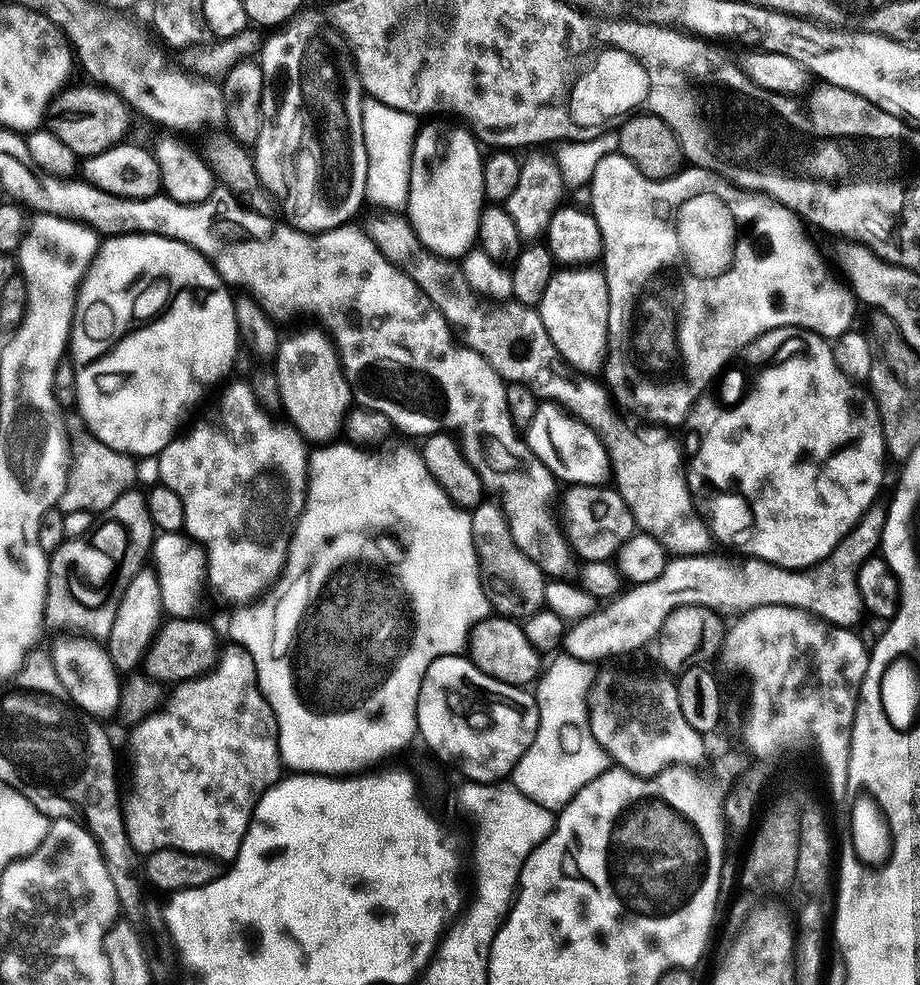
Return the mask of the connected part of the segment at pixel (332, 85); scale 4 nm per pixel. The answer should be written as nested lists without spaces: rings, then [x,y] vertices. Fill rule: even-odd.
[[[311,6],[296,13],[287,24],[273,31],[268,41],[263,41],[258,52],[258,63],[264,75],[264,93],[262,94],[262,134],[258,134],[254,145],[256,173],[261,183],[274,194],[278,201],[279,211],[283,219],[300,232],[329,232],[331,228],[342,228],[360,207],[365,207],[364,191],[366,190],[366,142],[362,138],[362,102],[366,93],[360,87],[360,75],[356,73],[356,65],[348,50],[344,35],[340,33],[327,15],[315,12]]]

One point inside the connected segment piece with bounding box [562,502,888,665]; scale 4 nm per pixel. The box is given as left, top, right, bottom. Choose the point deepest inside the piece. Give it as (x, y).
(829, 591)

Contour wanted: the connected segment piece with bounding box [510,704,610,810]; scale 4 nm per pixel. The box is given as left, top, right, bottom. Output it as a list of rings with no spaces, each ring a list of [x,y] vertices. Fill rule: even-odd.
[[[572,704],[568,708],[560,708],[560,712],[544,712],[544,728],[538,726],[538,734],[534,742],[530,742],[530,750],[522,754],[518,766],[514,766],[510,783],[526,798],[534,798],[538,806],[546,806],[559,810],[567,806],[586,786],[586,782],[594,782],[598,774],[610,767],[606,750],[598,746],[594,734],[590,730],[590,722],[584,724],[588,708],[580,708],[580,712],[572,712]]]

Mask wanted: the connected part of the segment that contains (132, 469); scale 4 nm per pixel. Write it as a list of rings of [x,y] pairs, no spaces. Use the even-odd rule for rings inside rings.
[[[72,414],[67,417],[68,422],[68,439],[72,442],[72,466],[68,471],[68,485],[62,494],[58,505],[61,512],[73,512],[74,510],[86,510],[93,514],[107,513],[110,506],[114,506],[114,502],[118,502],[118,498],[122,498],[122,494],[133,491],[136,480],[136,464],[137,461],[131,456],[127,456],[124,452],[114,450],[110,446],[106,446],[106,442],[102,442],[96,435],[84,425],[84,420],[79,414]]]

